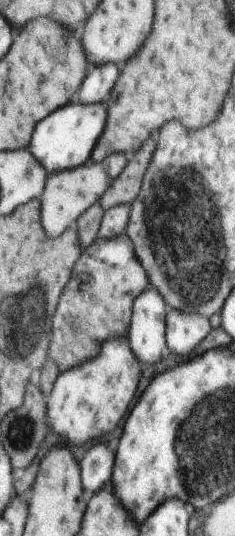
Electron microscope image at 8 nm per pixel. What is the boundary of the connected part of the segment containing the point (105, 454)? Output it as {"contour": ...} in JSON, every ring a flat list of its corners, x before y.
{"contour":[[96,444,88,448,84,453,81,465,82,494,87,503,89,498,106,486,110,478,110,466,112,466,112,452,106,450,104,444]]}

